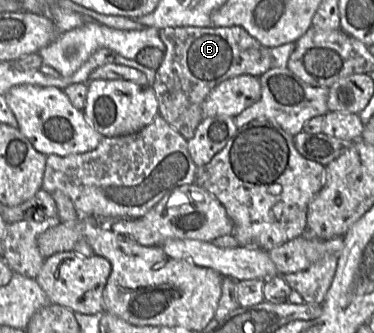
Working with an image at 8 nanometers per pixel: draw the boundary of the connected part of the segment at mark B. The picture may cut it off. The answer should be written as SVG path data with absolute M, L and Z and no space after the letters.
M239 26L164 27L159 29L159 36L165 45L164 58L156 69L155 80L151 87L158 101L159 115L186 140L194 136L197 127L203 121L203 103L214 87L224 80L239 75L259 77L273 68L271 49L260 44Z

